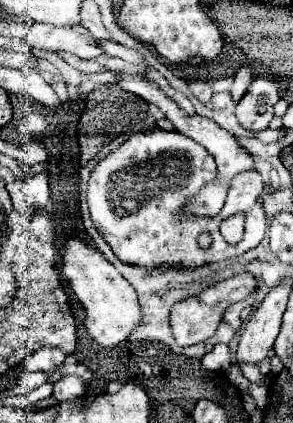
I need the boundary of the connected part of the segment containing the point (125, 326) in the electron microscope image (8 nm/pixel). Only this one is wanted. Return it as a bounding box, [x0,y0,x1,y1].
[61,237,141,347]

